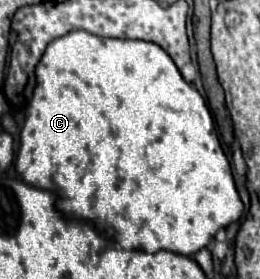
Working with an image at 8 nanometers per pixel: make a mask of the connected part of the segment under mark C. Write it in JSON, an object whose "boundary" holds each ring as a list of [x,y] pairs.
{"boundary":[[[74,30],[68,32],[62,38],[56,38],[48,44],[44,56],[40,58],[36,66],[36,86],[32,100],[26,108],[26,120],[24,128],[20,132],[20,150],[16,156],[16,170],[22,176],[22,180],[30,186],[38,186],[42,190],[52,190],[60,194],[58,210],[72,216],[86,220],[94,224],[96,228],[112,234],[112,238],[118,242],[120,248],[136,248],[144,252],[158,252],[158,250],[170,250],[182,256],[192,256],[200,248],[204,248],[214,234],[220,228],[226,228],[232,222],[238,222],[242,216],[242,200],[236,192],[230,162],[220,146],[218,132],[212,120],[212,114],[200,96],[200,92],[188,84],[180,70],[176,68],[174,60],[168,56],[164,48],[160,48],[154,42],[146,40],[130,40],[130,38],[100,38],[96,34],[90,34],[86,30]]]}

